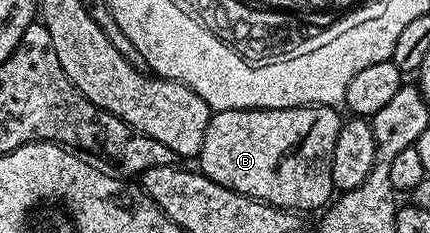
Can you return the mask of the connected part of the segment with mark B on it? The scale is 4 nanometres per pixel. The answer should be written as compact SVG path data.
M297 106L287 110L220 110L210 115L208 132L196 159L201 173L248 198L283 206L285 210L303 212L325 207L335 193L332 180L332 156L344 121L332 106Z

